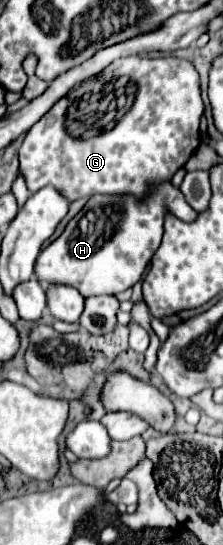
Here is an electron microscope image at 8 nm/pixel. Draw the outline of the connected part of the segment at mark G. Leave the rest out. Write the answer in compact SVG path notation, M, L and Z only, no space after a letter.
M126 57L122 75L128 75L130 81L138 85L138 93L134 105L130 107L130 113L126 113L122 121L114 125L114 129L102 133L102 137L92 137L86 141L70 137L66 129L66 109L70 107L70 97L62 97L50 109L50 113L46 113L26 133L18 157L20 157L20 173L30 193L36 193L46 185L54 185L68 201L92 195L132 195L140 201L152 195L152 191L156 189L152 185L170 181L172 175L186 165L190 155L202 143L200 119L204 115L204 105L200 97L200 83L196 69L186 59L176 59L176 57L156 57L156 59Z

